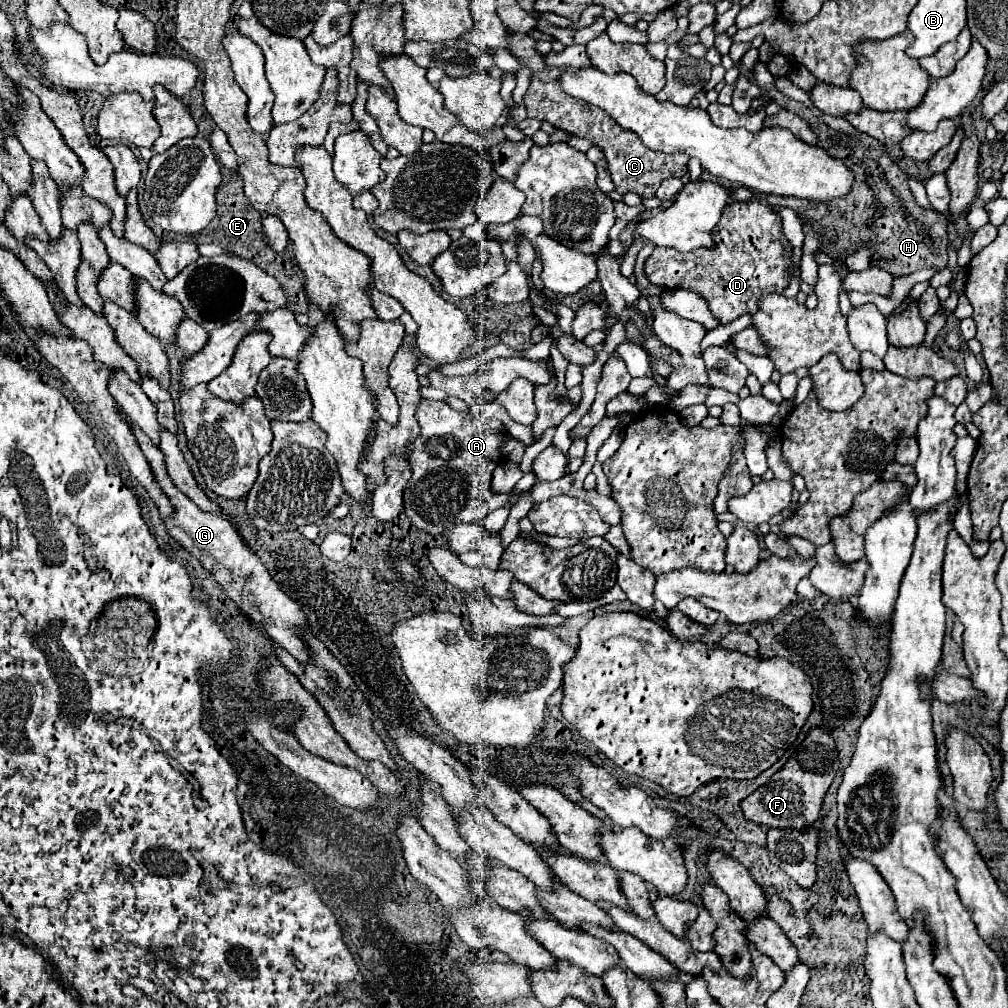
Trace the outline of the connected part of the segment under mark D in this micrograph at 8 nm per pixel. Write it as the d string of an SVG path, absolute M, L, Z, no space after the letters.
M735 201L723 211L713 231L713 247L681 253L673 247L655 247L645 261L651 283L673 289L683 287L697 291L709 303L709 309L721 323L729 323L739 315L755 313L759 299L769 293L781 293L791 279L793 247L781 231L781 217L759 201Z

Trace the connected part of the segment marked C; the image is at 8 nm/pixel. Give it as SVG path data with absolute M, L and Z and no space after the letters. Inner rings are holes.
M513 35L509 49L515 57L525 61L525 67L533 71L531 85L523 97L527 107L527 117L537 117L541 121L545 119L557 129L563 129L571 135L579 135L583 139L589 139L593 145L599 145L605 151L607 169L621 195L637 193L643 199L651 199L651 195L657 191L663 179L683 177L687 173L687 161L689 161L687 155L679 155L679 153L665 155L661 151L651 151L649 147L643 145L643 141L635 133L619 127L619 123L615 123L615 119L611 119L603 109L595 105L587 105L581 99L567 95L559 83L561 69L541 69L543 57L535 51L535 41L531 35Z

